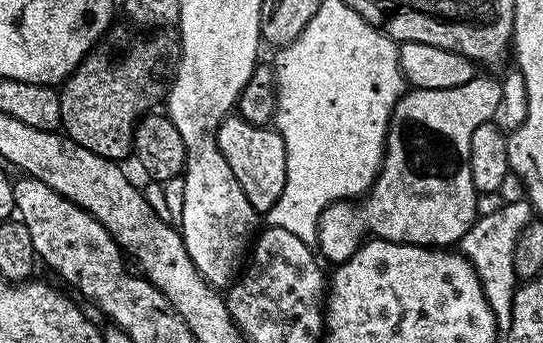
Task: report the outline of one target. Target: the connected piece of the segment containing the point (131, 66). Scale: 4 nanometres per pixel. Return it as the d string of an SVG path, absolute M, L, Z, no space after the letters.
M131 26L126 27L112 27L58 89L62 131L73 142L77 142L77 146L85 146L85 150L93 150L93 154L116 162L123 162L126 156L132 155L136 124L143 115L156 107L155 103L158 100L160 103L164 99L165 81L168 79L169 65L172 63L171 51L176 51L177 48L176 37L167 33L170 31L155 30L152 31L155 32L152 36L142 36L139 33L142 31Z

